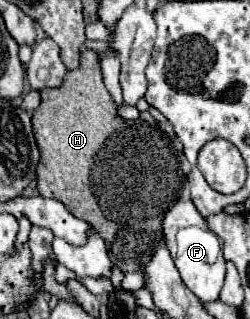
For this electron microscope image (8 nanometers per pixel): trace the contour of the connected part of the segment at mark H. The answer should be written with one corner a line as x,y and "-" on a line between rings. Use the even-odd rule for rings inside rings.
82,50
80,68
66,74
62,86
40,90
42,102
32,114
34,138
40,148
40,164
36,168
38,174
38,192
46,198
56,198
70,208
74,216
92,224
92,228
104,238
108,252
114,246
116,234
116,266
122,272
138,272
142,270
156,246
162,242
162,220
166,212
180,198
180,160
174,156
174,146
168,136
156,124
124,120
120,118
112,96
108,94
102,72
100,72
100,54
92,50

